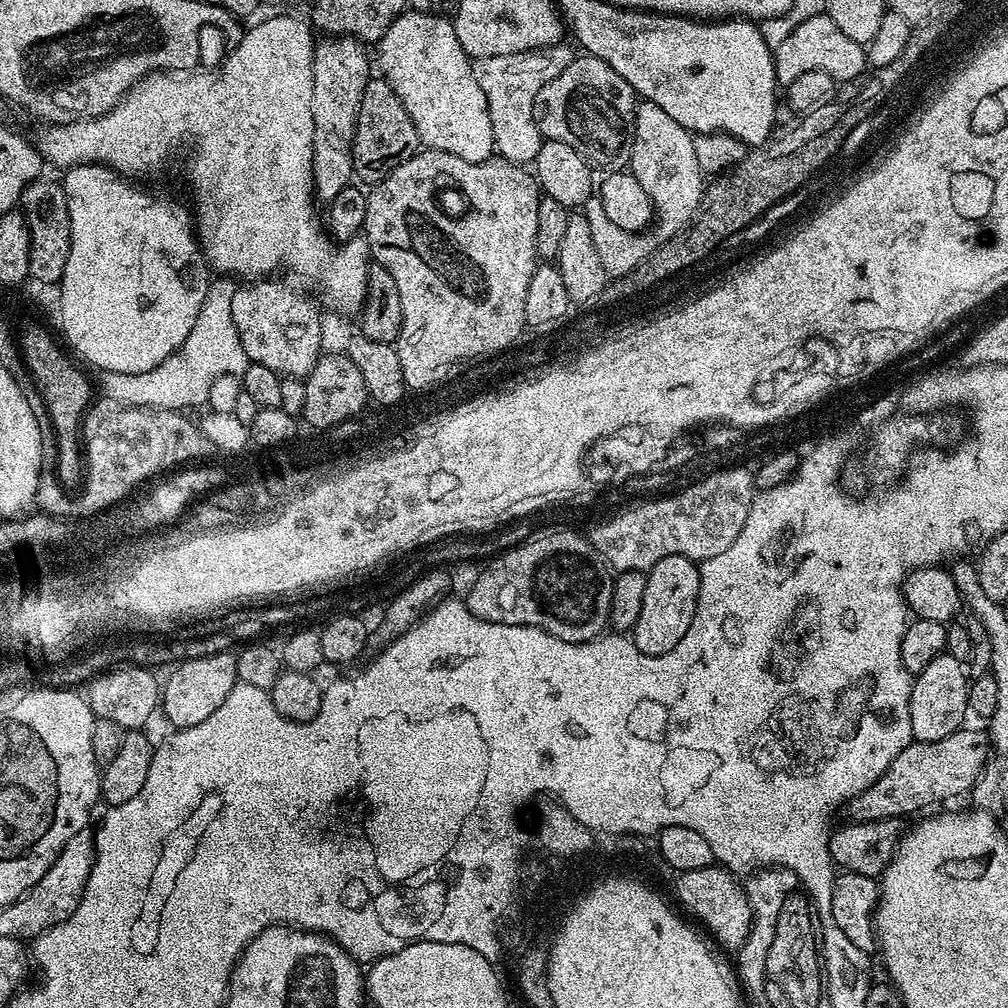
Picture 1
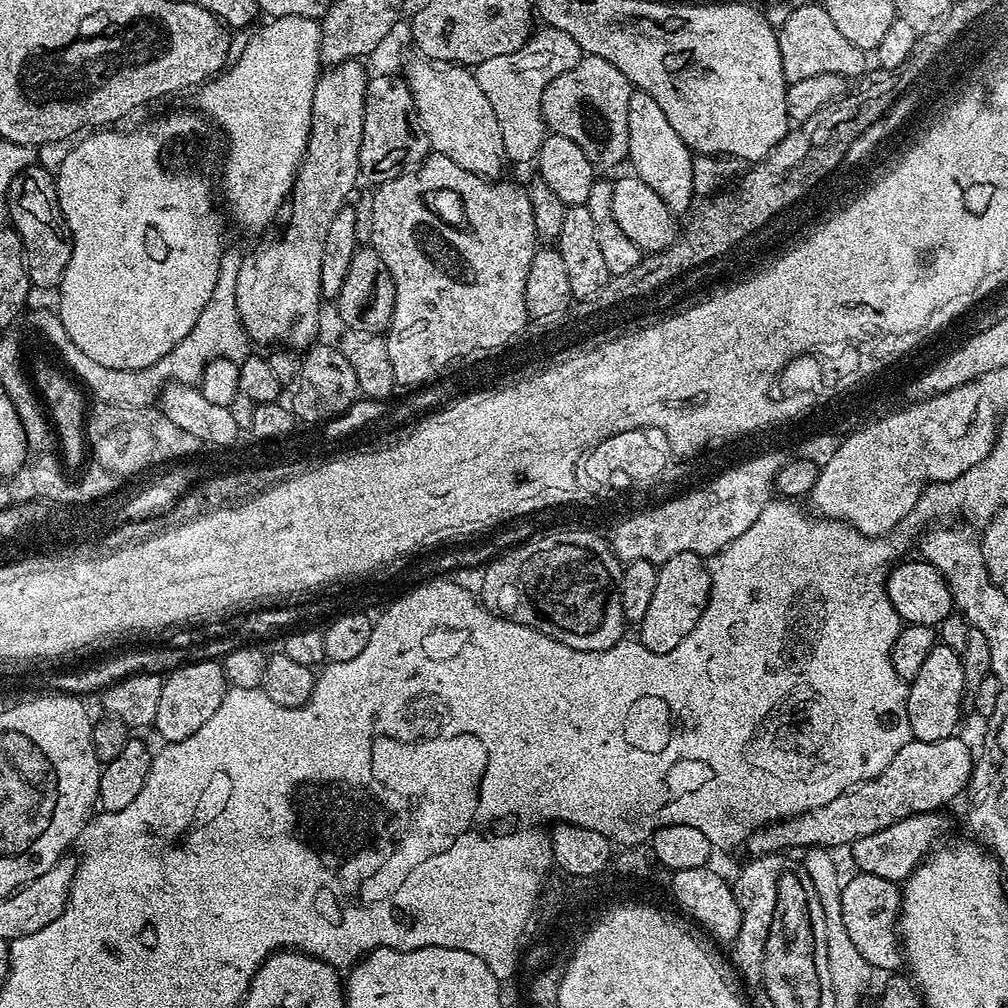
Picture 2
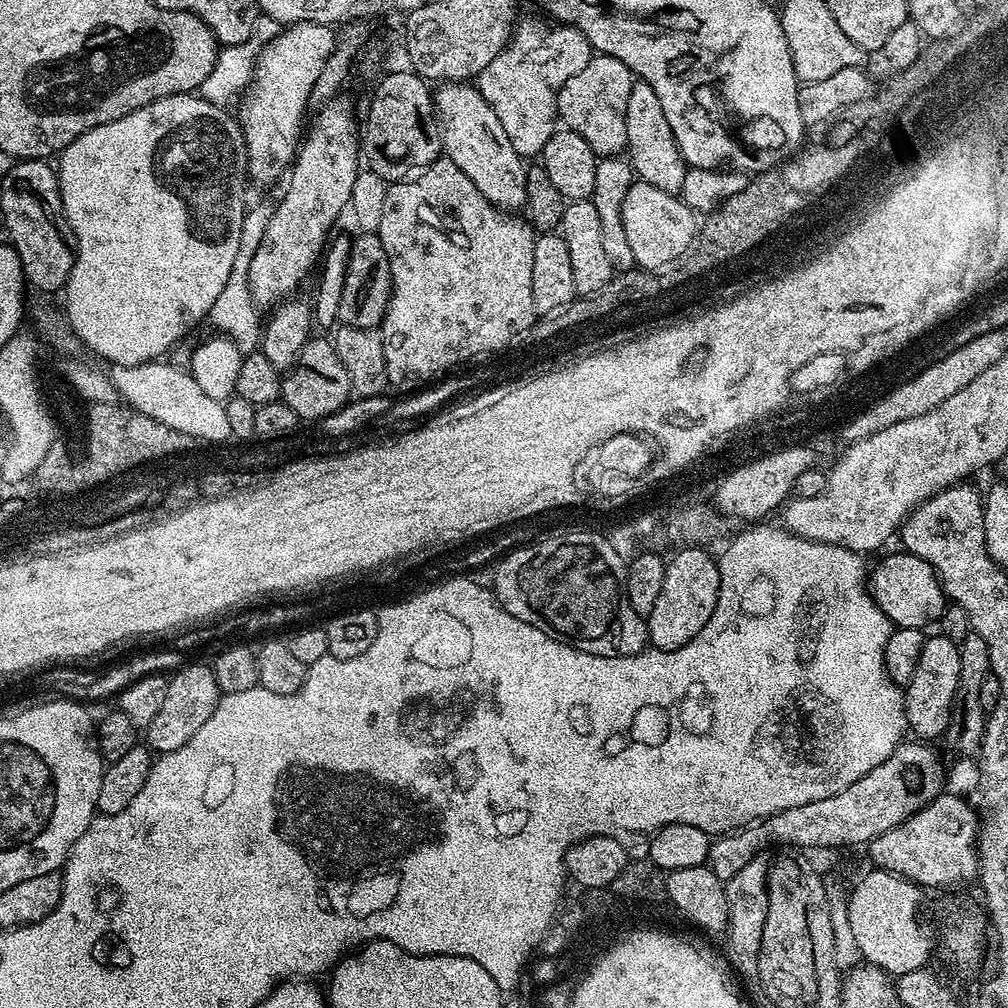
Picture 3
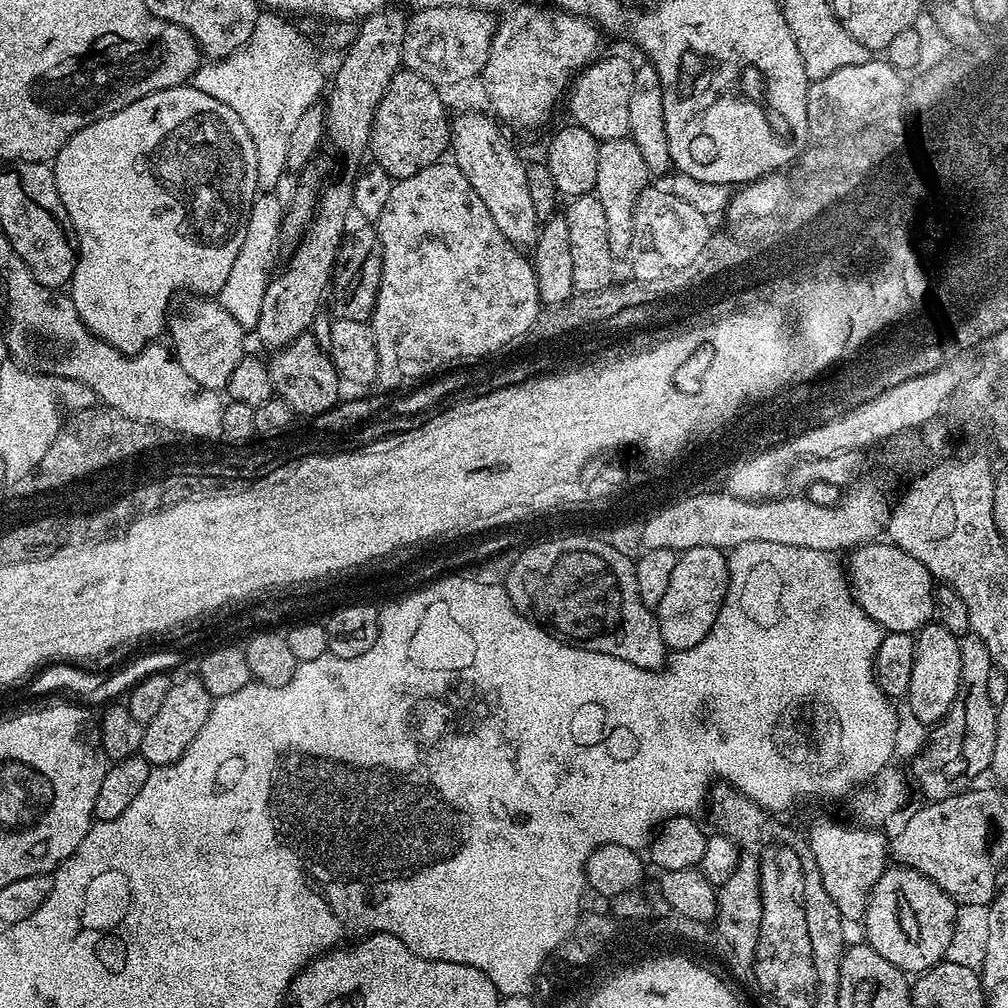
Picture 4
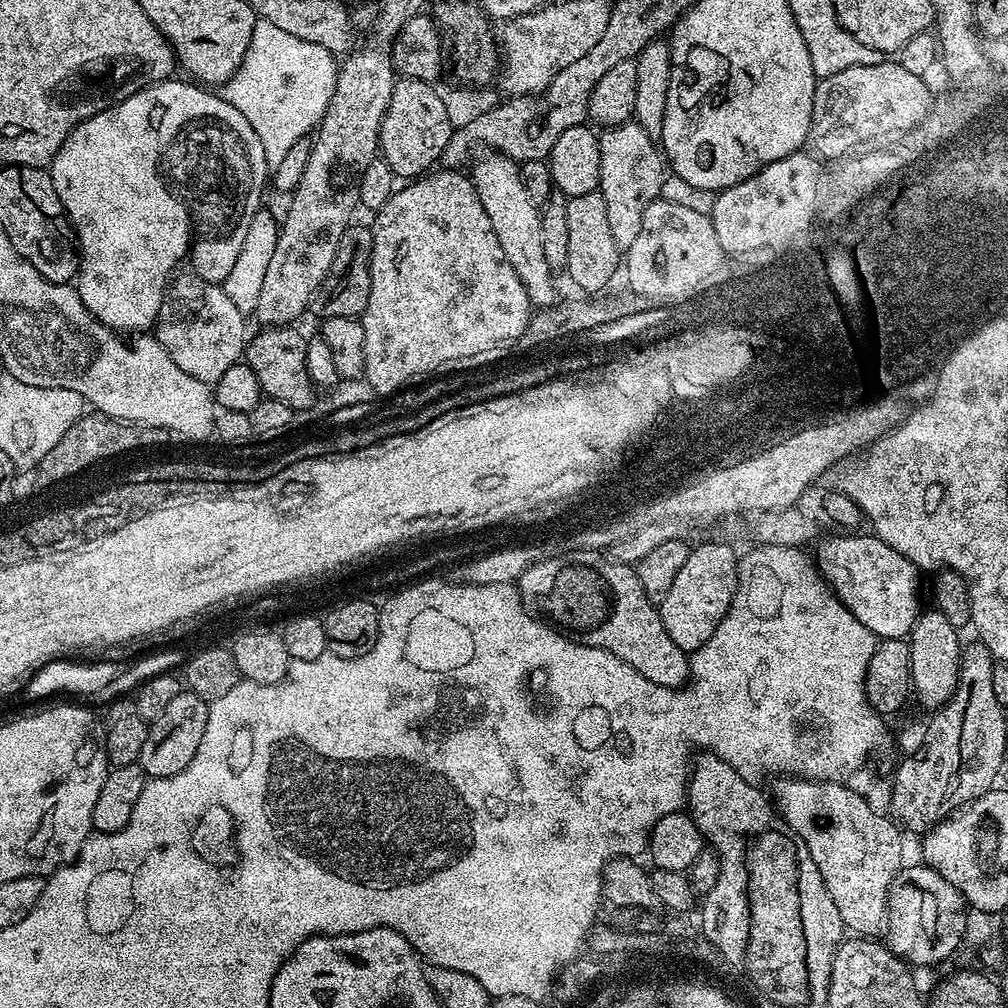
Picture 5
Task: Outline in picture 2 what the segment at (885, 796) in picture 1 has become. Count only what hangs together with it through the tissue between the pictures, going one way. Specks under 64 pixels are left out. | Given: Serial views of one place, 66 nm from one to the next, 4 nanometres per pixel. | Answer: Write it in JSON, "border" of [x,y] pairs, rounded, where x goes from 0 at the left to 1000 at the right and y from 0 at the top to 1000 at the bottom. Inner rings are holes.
{"border":[[[951,729],[942,732],[935,732],[935,736],[915,736],[914,734],[904,734],[891,748],[887,748],[887,753],[883,755],[883,760],[875,764],[867,772],[859,776],[850,778],[848,782],[831,788],[827,796],[819,796],[819,800],[812,800],[806,806],[799,806],[798,809],[783,812],[773,815],[767,815],[761,819],[754,820],[751,825],[745,825],[740,834],[742,849],[749,851],[752,849],[764,849],[777,846],[779,843],[786,843],[789,837],[797,839],[813,839],[818,843],[830,843],[836,839],[844,839],[851,831],[857,831],[859,827],[869,827],[871,823],[879,823],[879,819],[887,819],[887,815],[895,815],[895,812],[915,808],[916,806],[927,806],[936,803],[936,798],[940,798],[948,789],[955,787],[959,783],[960,776],[964,772],[964,759],[966,757],[966,742],[958,735],[952,734]]]}

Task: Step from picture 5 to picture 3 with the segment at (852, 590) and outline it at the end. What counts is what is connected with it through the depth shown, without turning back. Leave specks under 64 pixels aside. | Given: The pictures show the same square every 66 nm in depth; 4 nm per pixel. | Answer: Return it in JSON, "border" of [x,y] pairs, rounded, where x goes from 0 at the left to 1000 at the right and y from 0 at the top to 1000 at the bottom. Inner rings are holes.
{"border":[[[896,546],[885,548],[864,561],[863,586],[875,609],[890,623],[920,624],[920,619],[928,620],[932,616],[938,602],[937,583],[923,558]]]}

